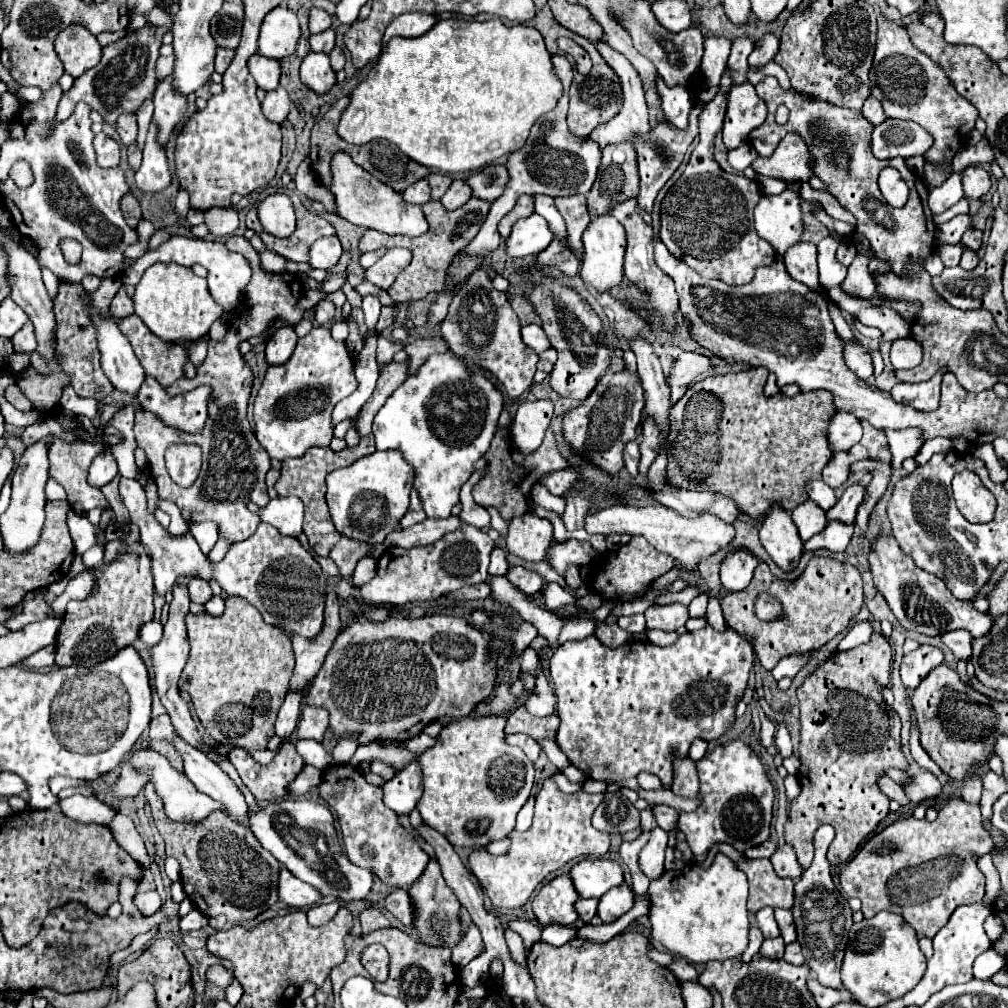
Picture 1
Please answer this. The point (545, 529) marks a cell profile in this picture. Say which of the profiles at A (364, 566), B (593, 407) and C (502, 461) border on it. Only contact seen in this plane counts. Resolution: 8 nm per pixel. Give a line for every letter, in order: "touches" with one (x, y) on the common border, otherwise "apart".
A: apart
B: apart
C: touches (518, 515)

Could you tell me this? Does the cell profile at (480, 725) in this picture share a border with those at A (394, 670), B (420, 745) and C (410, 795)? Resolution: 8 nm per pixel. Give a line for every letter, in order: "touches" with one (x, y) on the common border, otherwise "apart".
A: touches (461, 717)
B: touches (418, 753)
C: touches (422, 777)

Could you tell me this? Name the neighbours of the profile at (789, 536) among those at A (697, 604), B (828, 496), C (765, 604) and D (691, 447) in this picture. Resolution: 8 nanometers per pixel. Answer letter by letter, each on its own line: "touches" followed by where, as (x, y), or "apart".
A: apart
B: apart
C: apart
D: touches (777, 505)

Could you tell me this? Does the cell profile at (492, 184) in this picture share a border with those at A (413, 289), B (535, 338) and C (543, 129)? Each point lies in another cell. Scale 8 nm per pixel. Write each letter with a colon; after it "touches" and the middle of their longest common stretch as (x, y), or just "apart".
A: touches (482, 199)
B: apart
C: touches (506, 184)

